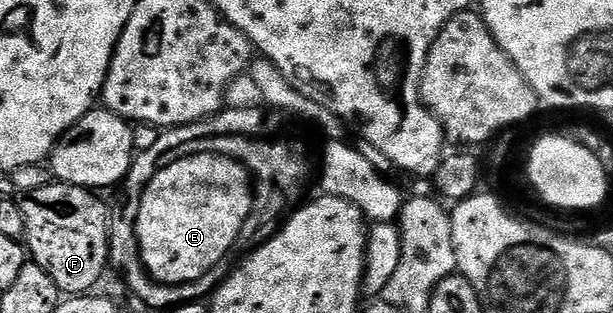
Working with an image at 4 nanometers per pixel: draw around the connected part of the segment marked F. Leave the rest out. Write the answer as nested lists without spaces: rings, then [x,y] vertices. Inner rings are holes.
[[[50,181],[47,187],[34,187],[22,196],[17,196],[18,212],[24,221],[26,234],[24,242],[28,255],[56,281],[59,292],[70,297],[82,297],[97,288],[100,277],[108,270],[110,257],[108,233],[108,207],[97,199],[93,190],[84,187],[72,187],[69,183]]]

